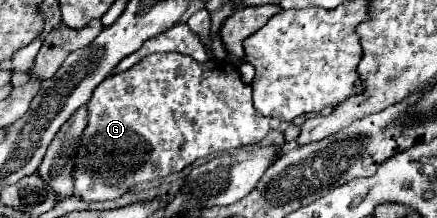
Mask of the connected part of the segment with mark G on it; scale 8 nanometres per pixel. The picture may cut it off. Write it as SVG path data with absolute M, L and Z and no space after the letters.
M169 52L169 54L149 54L147 58L143 58L141 62L137 62L133 68L121 72L121 74L113 74L113 76L107 76L93 92L89 104L87 104L87 112L89 112L89 122L81 134L81 140L79 140L79 148L75 152L75 166L73 166L73 196L85 200L85 202L101 202L101 200L117 200L121 198L125 192L129 192L135 184L139 182L151 182L155 178L163 178L163 176L169 176L169 174L175 174L175 172L181 172L185 166L193 164L197 158L203 158L203 156L209 156L213 152L233 152L237 150L239 146L247 146L247 144L255 144L259 142L261 138L265 138L265 134L271 130L269 122L271 118L267 116L261 116L255 108L253 108L253 100L251 100L251 86L245 84L239 76L239 70L237 66L231 68L231 62L227 60L209 60L205 64L189 58L189 56L183 56L183 54L175 54L175 52Z

